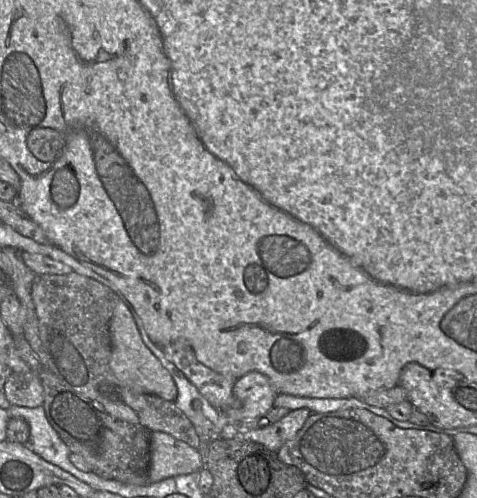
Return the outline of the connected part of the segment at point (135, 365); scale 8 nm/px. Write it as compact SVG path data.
M120 298L109 322L109 332L112 347L109 364L120 383L134 393L157 395L174 402L177 387L173 378L144 344L129 309Z

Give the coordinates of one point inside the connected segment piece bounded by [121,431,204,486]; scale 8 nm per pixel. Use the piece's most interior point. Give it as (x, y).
(169, 457)

